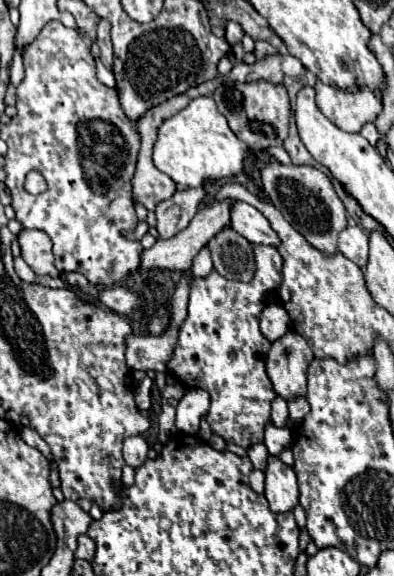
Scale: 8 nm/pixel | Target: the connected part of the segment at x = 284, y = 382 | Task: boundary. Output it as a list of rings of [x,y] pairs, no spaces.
[[[296,331],[276,339],[266,357],[266,371],[274,391],[284,399],[304,395],[306,367],[312,359],[310,345]]]

